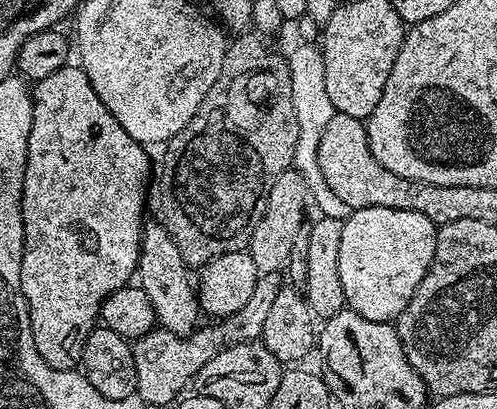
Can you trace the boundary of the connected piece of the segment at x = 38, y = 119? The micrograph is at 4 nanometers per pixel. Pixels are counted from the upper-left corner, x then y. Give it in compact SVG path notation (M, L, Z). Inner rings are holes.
M80 66L60 68L48 78L36 81L31 95L33 121L21 191L25 231L21 289L29 307L31 334L35 334L35 346L43 362L67 372L80 365L85 343L98 323L105 299L134 279L142 225L147 220L145 183L149 180L149 156L143 145L115 122Z

